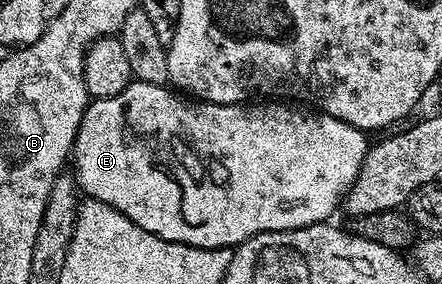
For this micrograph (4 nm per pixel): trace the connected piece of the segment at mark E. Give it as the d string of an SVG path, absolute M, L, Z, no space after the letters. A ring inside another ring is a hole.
M131 80L126 90L120 91L120 95L116 95L113 99L94 99L89 102L72 150L72 165L74 161L72 176L77 181L79 190L87 198L114 205L116 211L128 215L128 219L132 219L132 223L144 227L152 235L163 237L165 241L179 241L182 245L195 245L201 249L230 249L244 244L257 233L321 225L333 218L330 216L333 215L333 209L337 205L339 208L343 204L350 184L354 182L360 171L364 156L363 134L355 131L351 125L345 125L340 119L325 115L305 117L298 110L301 108L298 107L290 107L294 109L255 109L253 106L255 104L252 103L243 104L241 107L219 107L213 105L211 101L197 99L189 101L185 96L179 96L177 92L165 93L166 91L168 91L166 85L144 85L136 80Z

